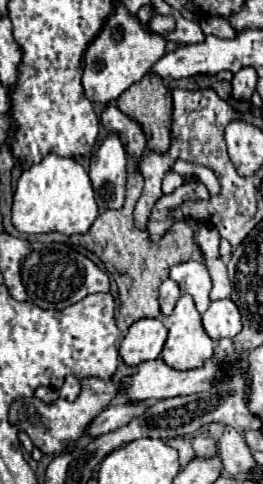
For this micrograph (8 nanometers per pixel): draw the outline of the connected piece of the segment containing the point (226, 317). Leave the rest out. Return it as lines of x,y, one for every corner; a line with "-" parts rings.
219,299
203,313
203,327
213,341
235,337
241,331
241,315
231,299

